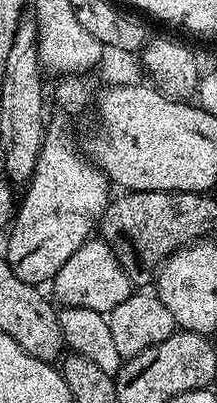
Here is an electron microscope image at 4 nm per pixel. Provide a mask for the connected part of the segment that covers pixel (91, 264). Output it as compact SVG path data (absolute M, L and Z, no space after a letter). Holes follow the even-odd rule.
M93 236L58 268L56 277L51 279L50 287L56 293L55 301L61 307L94 308L94 312L109 314L122 300L134 293L134 283L131 276L120 267L116 259L116 251L103 237ZM60 301L60 302L59 302Z

